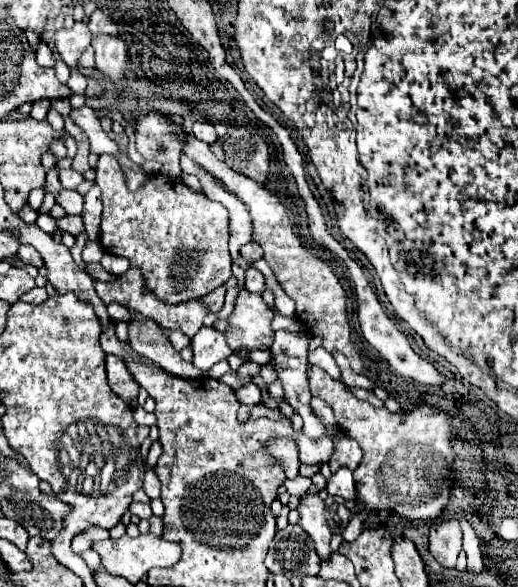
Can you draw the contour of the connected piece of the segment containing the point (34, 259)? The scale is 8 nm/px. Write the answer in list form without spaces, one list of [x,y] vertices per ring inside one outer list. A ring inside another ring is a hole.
[[[20,246],[18,252],[16,252],[16,256],[18,256],[24,264],[30,264],[30,266],[36,266],[36,268],[42,268],[42,266],[44,266],[40,254],[38,254],[32,246]]]

